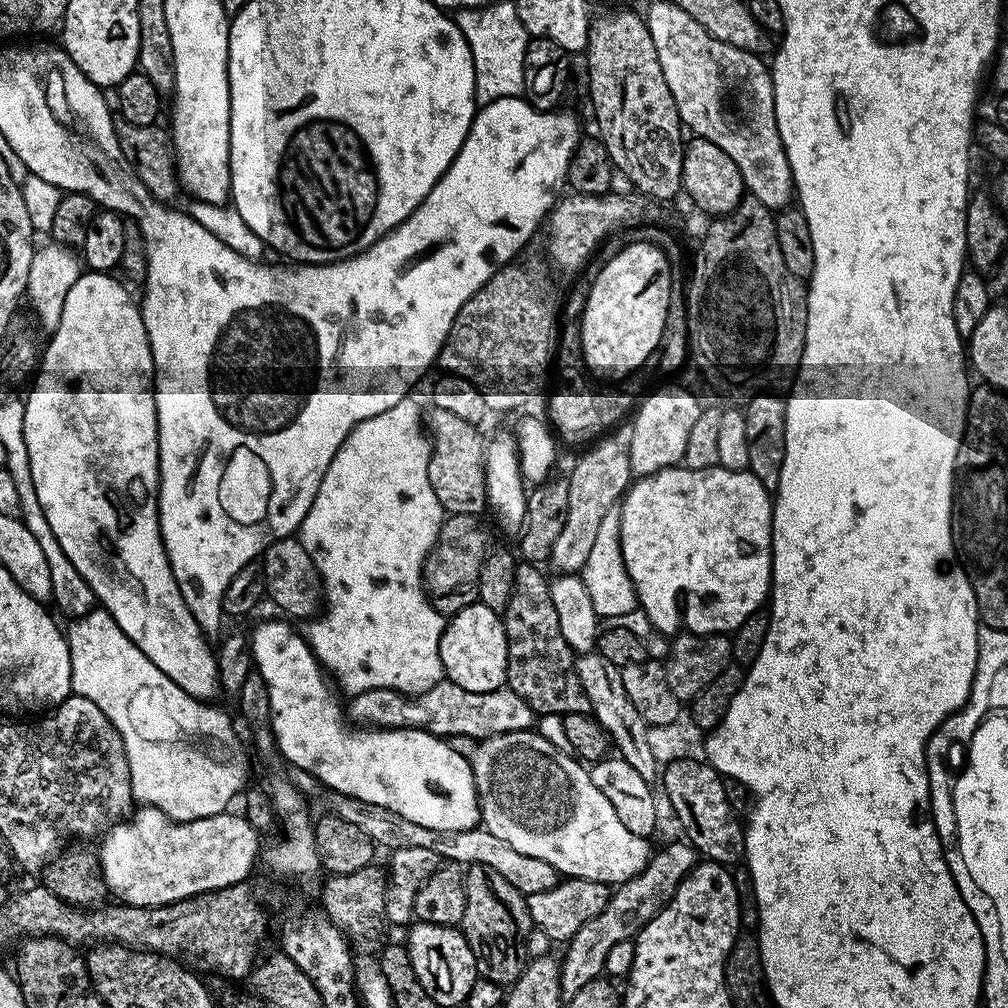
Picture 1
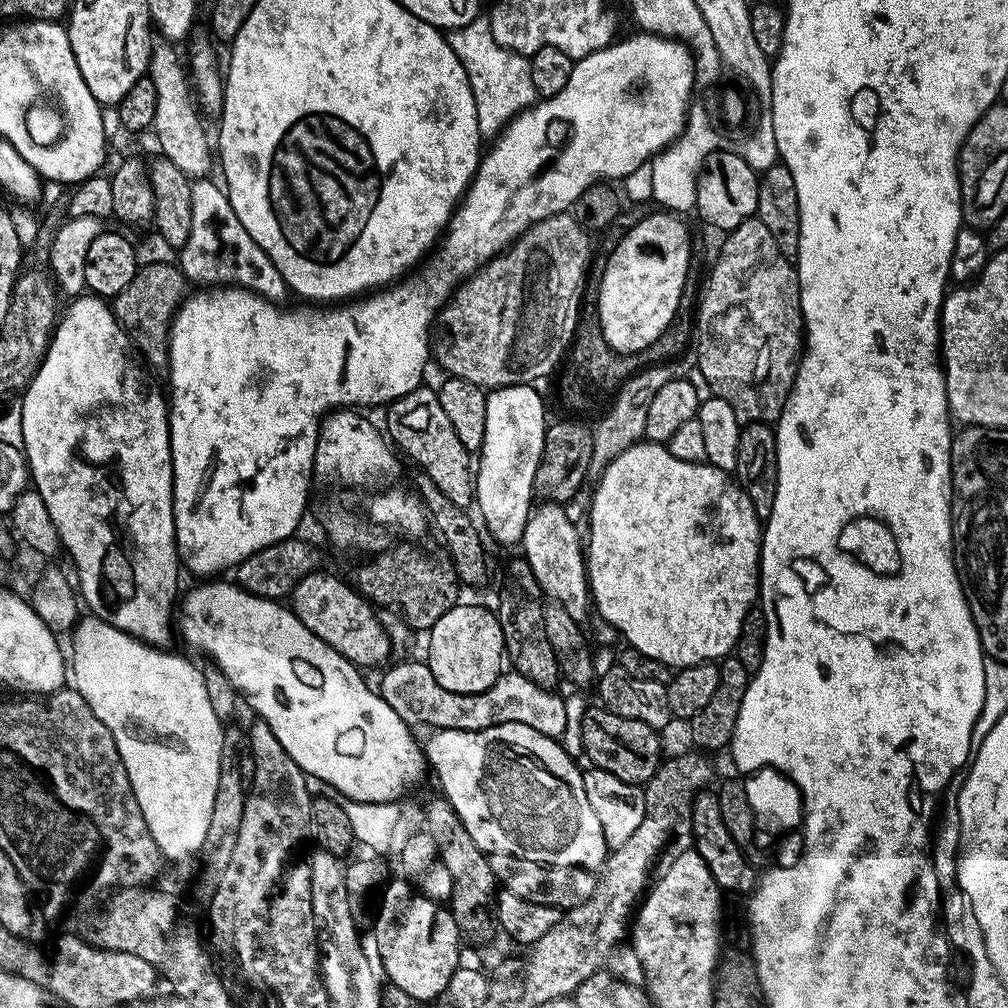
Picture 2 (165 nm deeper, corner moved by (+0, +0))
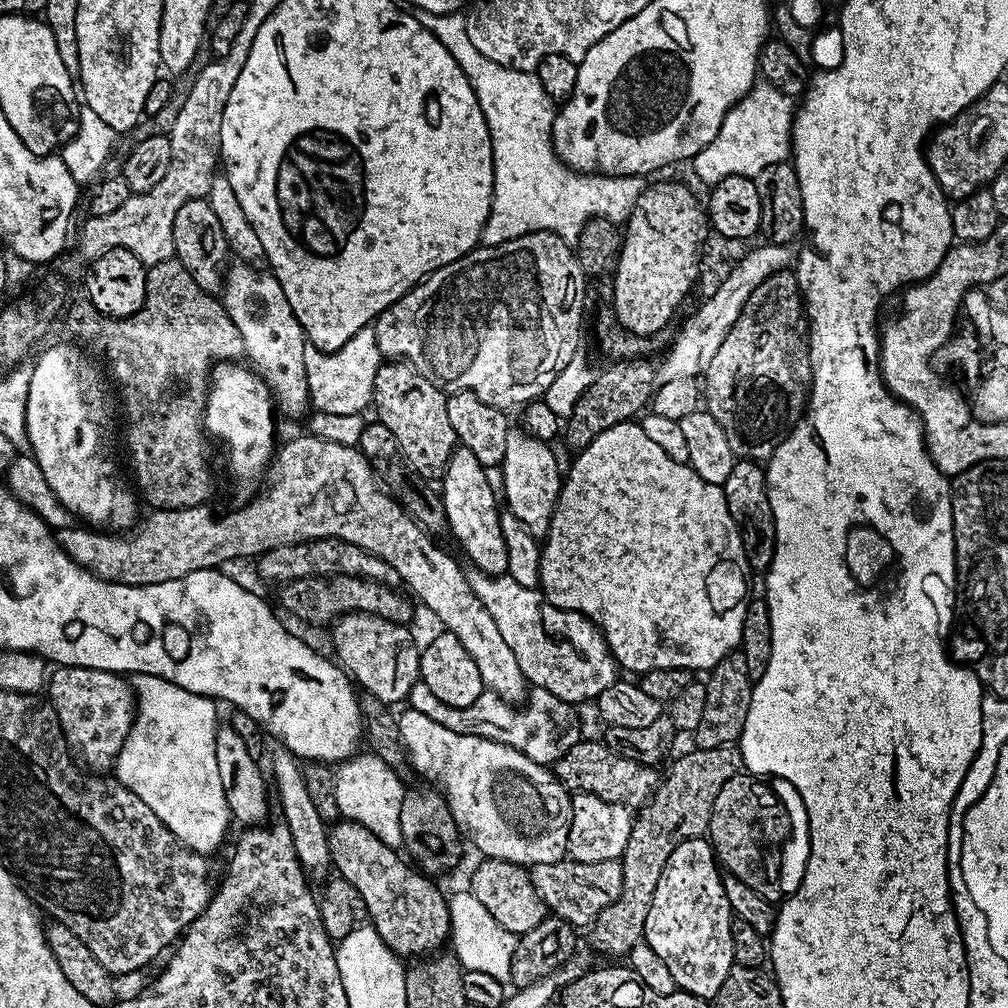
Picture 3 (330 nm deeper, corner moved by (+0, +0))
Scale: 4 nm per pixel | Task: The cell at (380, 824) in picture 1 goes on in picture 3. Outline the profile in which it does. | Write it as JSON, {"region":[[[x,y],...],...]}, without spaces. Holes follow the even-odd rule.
{"region":[[[565,858],[558,862],[533,864],[530,868],[534,890],[542,898],[545,909],[573,925],[577,930],[595,924],[598,914],[606,910],[622,894],[622,863],[620,860],[606,862],[578,862]]]}

